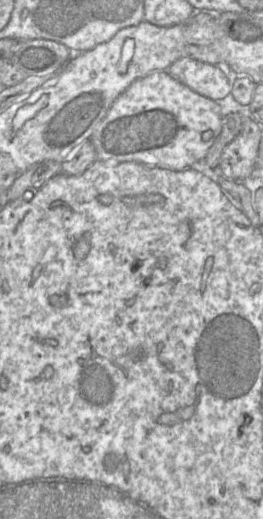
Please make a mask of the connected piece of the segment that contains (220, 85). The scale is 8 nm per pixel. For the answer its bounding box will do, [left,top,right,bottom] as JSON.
[166,56,233,101]

